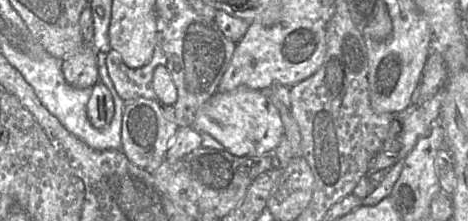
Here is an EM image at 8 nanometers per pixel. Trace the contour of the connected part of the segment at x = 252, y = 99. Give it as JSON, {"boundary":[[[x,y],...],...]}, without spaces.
{"boundary":[[[239,87],[229,92],[216,91],[198,109],[192,127],[220,142],[234,156],[261,156],[273,153],[284,135],[278,110],[260,90]]]}

